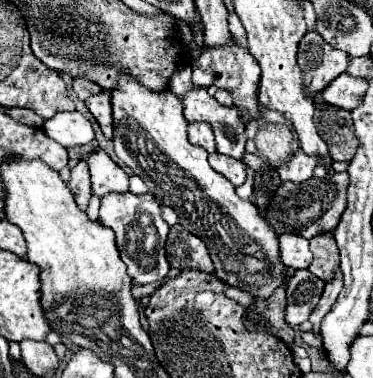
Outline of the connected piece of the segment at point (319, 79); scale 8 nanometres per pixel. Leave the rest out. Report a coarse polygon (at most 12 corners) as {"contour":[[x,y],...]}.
{"contour":[[308,31],[298,47],[304,85],[320,93],[348,67],[348,53]]}

